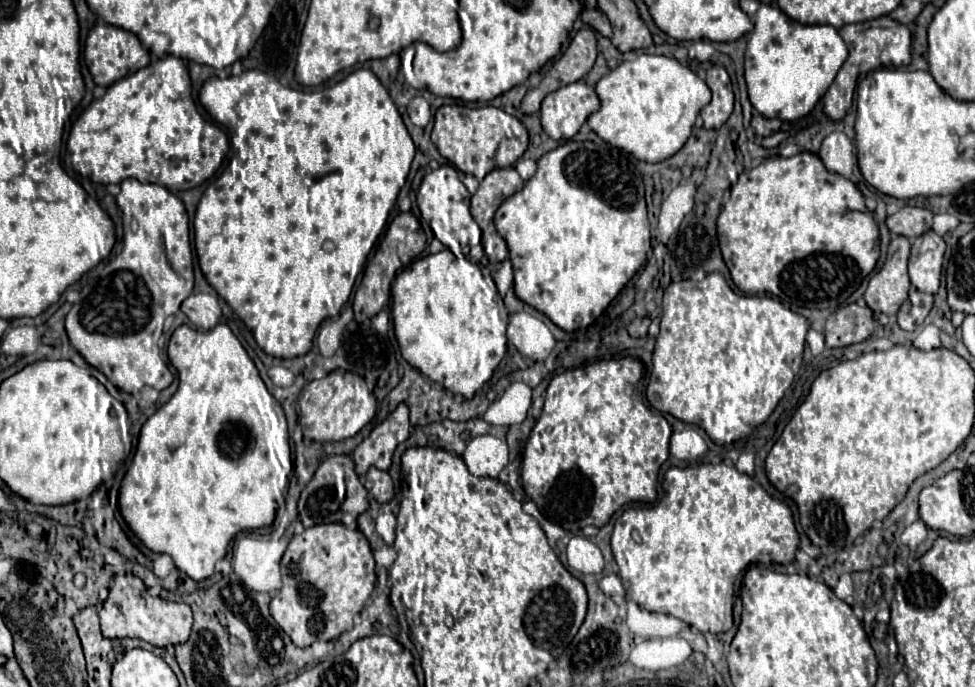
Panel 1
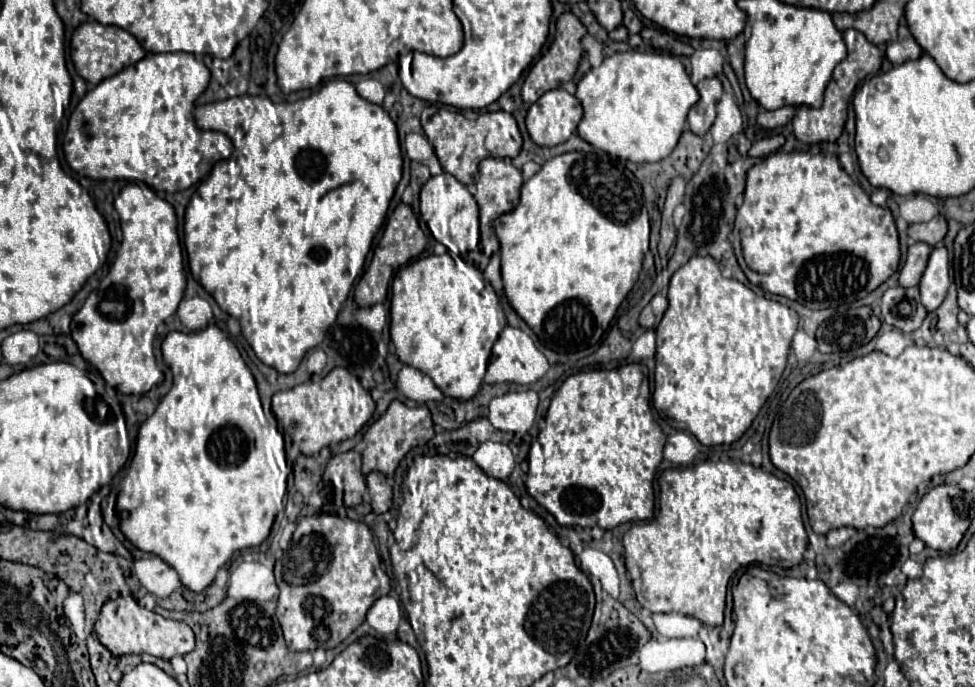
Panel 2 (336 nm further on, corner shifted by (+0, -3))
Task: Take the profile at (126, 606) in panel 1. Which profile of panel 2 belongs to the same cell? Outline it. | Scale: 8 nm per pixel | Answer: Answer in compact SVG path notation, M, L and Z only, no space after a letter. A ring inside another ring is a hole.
M120 595L114 601L106 601L96 619L94 631L98 641L114 655L150 653L160 659L172 659L174 655L186 655L194 649L194 633L184 621L164 619L162 615L138 605L132 595Z

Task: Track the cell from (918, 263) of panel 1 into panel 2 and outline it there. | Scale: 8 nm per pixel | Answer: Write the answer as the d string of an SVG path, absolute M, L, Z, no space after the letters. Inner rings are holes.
M944 245L934 247L926 265L926 271L920 281L920 297L928 311L938 309L938 305L944 301L946 291L950 285L948 277L948 251Z

